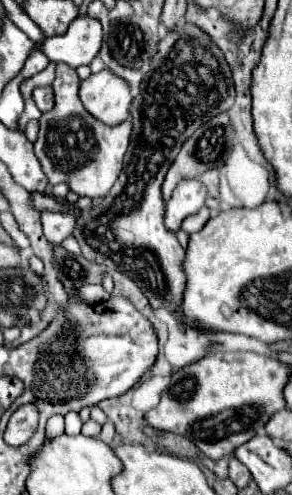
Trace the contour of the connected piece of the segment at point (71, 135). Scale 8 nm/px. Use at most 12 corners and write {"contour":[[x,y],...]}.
{"contour":[[57,64],[55,106],[35,156],[51,186],[105,196],[131,140],[79,100],[75,68]]}

